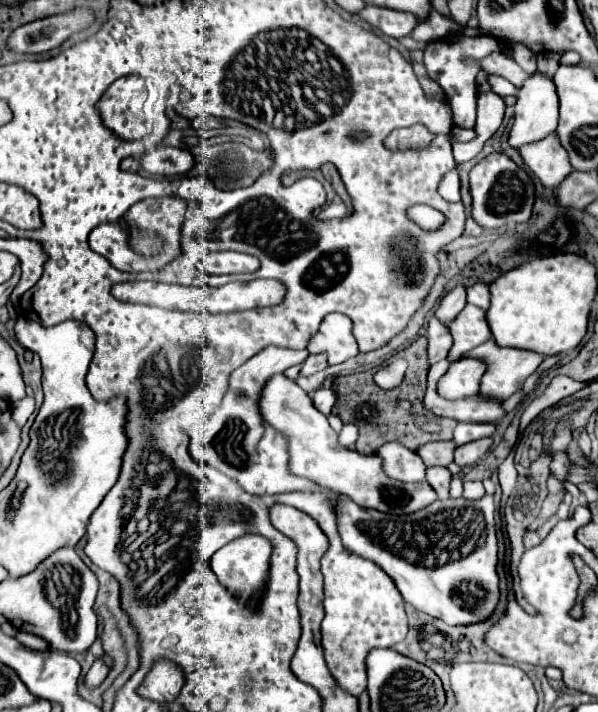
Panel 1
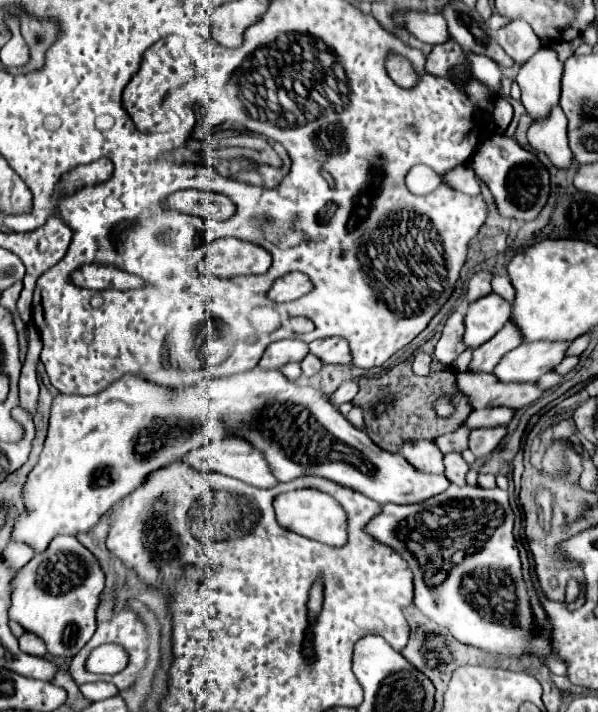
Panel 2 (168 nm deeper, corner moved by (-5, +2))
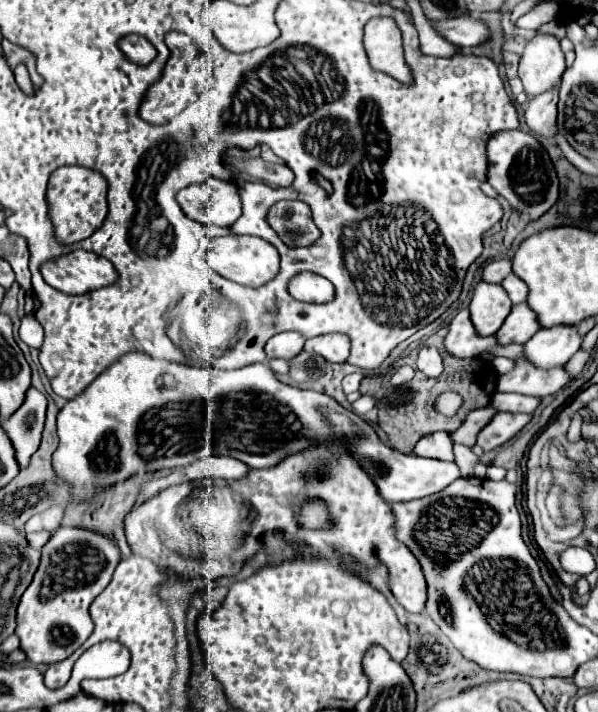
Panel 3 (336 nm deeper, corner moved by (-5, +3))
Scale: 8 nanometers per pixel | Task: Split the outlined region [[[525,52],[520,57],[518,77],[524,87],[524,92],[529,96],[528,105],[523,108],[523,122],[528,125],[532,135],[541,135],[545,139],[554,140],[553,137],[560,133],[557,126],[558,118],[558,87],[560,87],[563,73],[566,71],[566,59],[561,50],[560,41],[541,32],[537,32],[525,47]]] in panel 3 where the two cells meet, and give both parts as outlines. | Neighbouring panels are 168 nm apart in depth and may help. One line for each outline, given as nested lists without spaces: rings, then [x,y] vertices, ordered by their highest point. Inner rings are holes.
[[[537,32],[524,50],[519,61],[518,77],[529,98],[558,89],[566,71],[560,41],[553,35]]]
[[[551,89],[530,98],[528,105],[523,108],[523,122],[528,125],[532,135],[541,135],[545,139],[554,140],[553,137],[560,133],[557,126],[558,118],[558,89]]]

